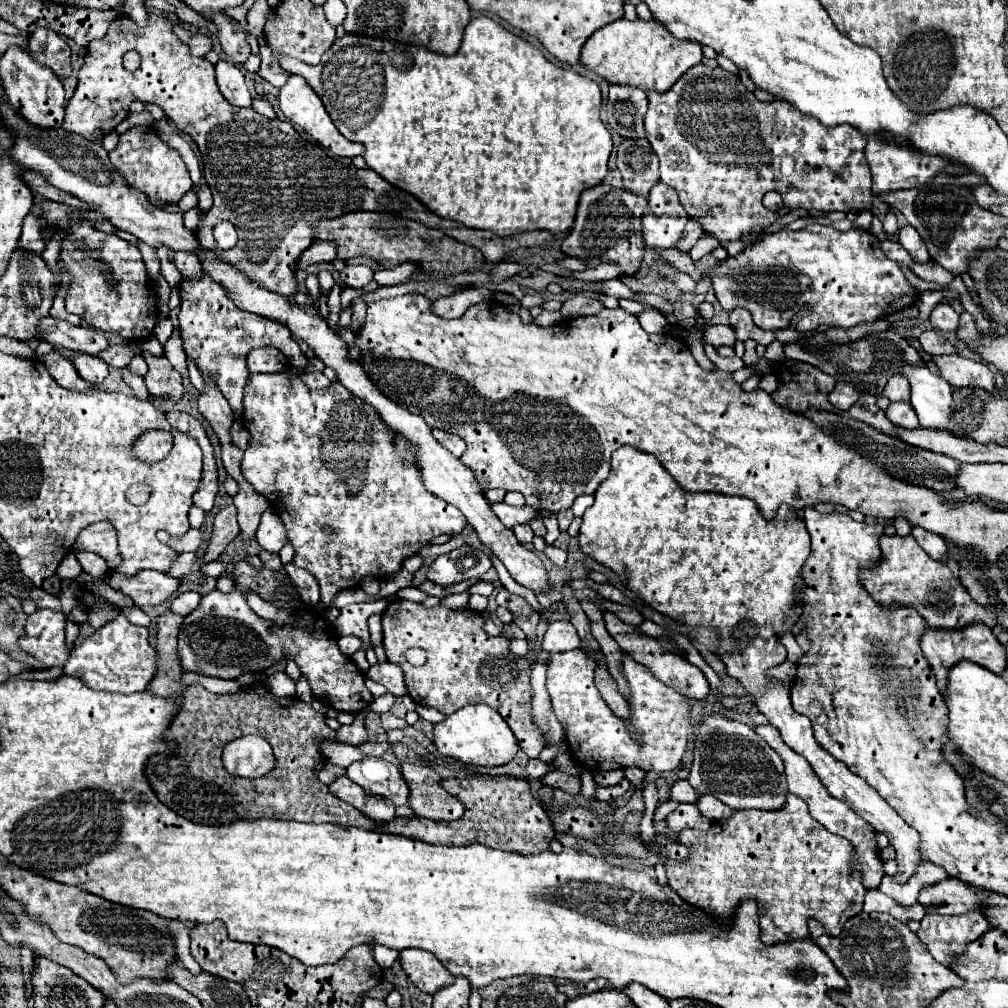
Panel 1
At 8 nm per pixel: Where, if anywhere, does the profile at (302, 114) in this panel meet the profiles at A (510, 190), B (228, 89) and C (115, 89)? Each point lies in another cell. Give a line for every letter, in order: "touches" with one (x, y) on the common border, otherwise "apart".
A: touches (328, 113)
B: apart
C: touches (323, 148)

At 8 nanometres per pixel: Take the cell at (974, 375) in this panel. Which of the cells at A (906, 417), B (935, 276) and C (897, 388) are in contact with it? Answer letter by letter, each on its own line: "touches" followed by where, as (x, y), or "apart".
A: apart
B: apart
C: apart

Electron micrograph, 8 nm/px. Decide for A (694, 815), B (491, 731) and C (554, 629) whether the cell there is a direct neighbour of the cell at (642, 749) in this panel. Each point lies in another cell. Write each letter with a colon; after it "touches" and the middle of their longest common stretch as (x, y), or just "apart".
A: apart
B: apart
C: touches (566, 650)

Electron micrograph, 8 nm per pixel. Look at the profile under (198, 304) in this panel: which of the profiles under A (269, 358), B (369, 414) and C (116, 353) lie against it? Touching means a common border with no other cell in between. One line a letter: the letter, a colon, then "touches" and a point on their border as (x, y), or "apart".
A: touches (264, 347)
B: touches (243, 396)
C: apart

